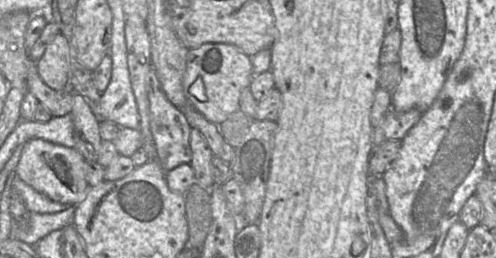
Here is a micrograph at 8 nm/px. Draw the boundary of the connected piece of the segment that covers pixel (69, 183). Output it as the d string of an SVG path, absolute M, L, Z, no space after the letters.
M33 138L24 144L16 166L16 176L53 201L77 205L89 189L85 179L85 161L75 148Z

